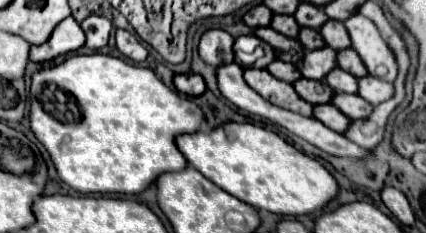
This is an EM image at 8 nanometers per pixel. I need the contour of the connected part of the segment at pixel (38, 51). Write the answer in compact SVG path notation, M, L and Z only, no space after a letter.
M66 17L56 25L46 43L30 47L30 59L36 63L50 61L58 55L76 51L82 45L84 45L84 31L80 31L80 25L72 17Z

